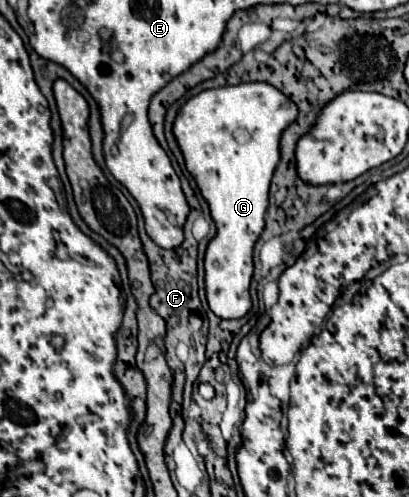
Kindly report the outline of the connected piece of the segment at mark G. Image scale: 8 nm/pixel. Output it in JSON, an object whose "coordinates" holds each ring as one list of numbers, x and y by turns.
{"coordinates":[[243,82,237,86,203,90,189,98,173,122,173,134,185,156,185,166,195,178,201,196,207,200,217,226,217,234,205,252,205,294,209,308,219,318,243,318,251,308,249,282,253,274,253,246,265,226,269,184,279,162,279,138,295,118,297,106,277,88,265,82]]}

